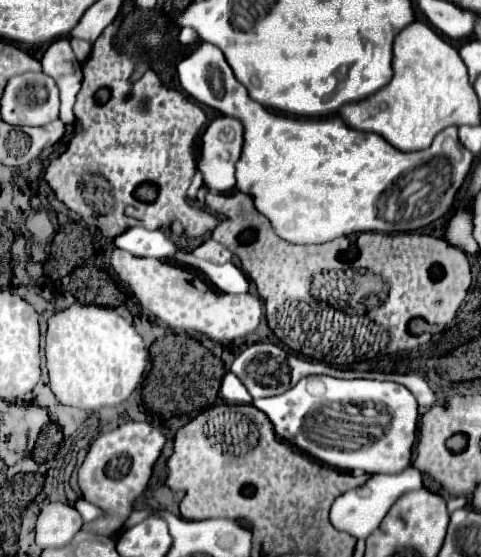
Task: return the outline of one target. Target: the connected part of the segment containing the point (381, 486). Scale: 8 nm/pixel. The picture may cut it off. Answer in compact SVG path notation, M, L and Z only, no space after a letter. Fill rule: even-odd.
M406 468L400 474L374 474L364 486L350 490L334 500L332 510L330 510L330 522L332 526L352 534L354 538L368 538L378 528L382 518L388 514L392 504L402 494L418 490L418 488L422 488L422 474L414 468Z

